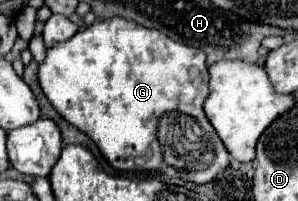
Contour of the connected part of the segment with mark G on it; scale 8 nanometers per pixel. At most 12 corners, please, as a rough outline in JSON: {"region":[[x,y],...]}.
{"region":[[123,17],[47,47],[39,85],[115,169],[229,167],[205,53]]}

